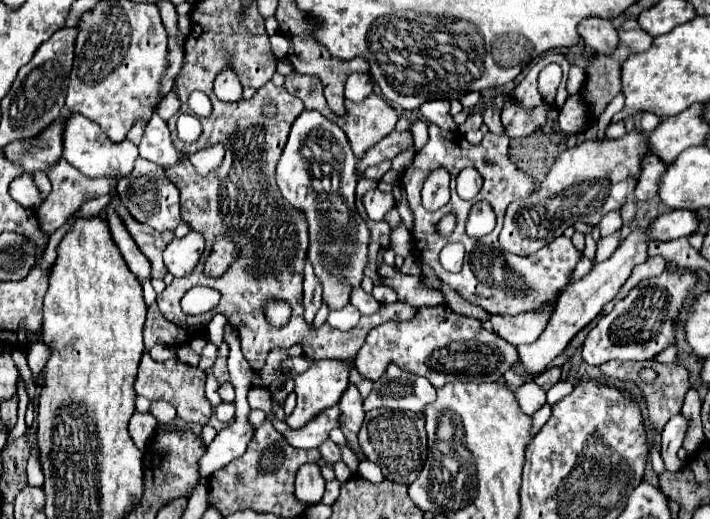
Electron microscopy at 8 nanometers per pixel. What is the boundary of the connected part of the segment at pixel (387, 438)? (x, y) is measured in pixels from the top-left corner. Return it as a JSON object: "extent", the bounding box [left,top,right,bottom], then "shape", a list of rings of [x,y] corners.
{"extent":[359,407,427,485],"shape":[[[387,407],[373,409],[365,413],[365,421],[359,429],[359,445],[365,457],[377,463],[383,469],[383,475],[395,483],[409,485],[415,481],[423,469],[427,457],[427,433],[425,433],[425,415],[411,411],[393,411]]]}

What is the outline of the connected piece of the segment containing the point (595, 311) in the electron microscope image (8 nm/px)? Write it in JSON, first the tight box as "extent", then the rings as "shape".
{"extent":[517,227,649,375],"shape":[[[637,227],[629,237],[623,239],[623,243],[619,245],[619,249],[603,263],[595,263],[593,269],[577,283],[569,285],[561,297],[559,297],[559,303],[547,323],[547,329],[539,335],[537,341],[529,343],[529,345],[519,345],[517,351],[519,351],[519,359],[523,361],[525,369],[533,375],[541,373],[547,369],[547,365],[557,357],[561,355],[561,351],[567,347],[567,343],[583,329],[587,327],[601,311],[603,307],[615,299],[617,291],[621,289],[621,285],[627,281],[627,277],[631,275],[631,269],[637,265],[637,263],[645,263],[647,261],[647,247],[649,247],[649,231],[643,229],[643,227]]]}

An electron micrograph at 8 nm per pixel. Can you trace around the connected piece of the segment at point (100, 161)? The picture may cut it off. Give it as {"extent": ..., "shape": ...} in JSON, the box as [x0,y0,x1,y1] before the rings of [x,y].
{"extent":[63,113,139,177],"shape":[[[71,113],[65,119],[65,129],[63,129],[63,159],[67,159],[73,167],[77,167],[83,175],[87,177],[123,177],[131,173],[131,167],[135,165],[139,157],[137,145],[133,145],[131,141],[123,141],[123,143],[111,143],[111,139],[107,139],[107,135],[103,133],[101,127],[97,127],[95,121]]]}

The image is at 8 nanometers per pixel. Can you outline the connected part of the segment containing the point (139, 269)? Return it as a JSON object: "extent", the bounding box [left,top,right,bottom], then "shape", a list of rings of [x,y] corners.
{"extent":[107,213,151,283],"shape":[[[111,213],[107,217],[109,229],[111,229],[111,237],[115,241],[115,245],[119,247],[127,267],[131,269],[131,273],[139,279],[139,283],[143,283],[145,279],[151,279],[151,263],[147,261],[147,257],[139,251],[139,247],[135,245],[135,241],[131,239],[131,235],[127,235],[127,229],[123,227],[123,223],[119,221],[119,215]]]}

